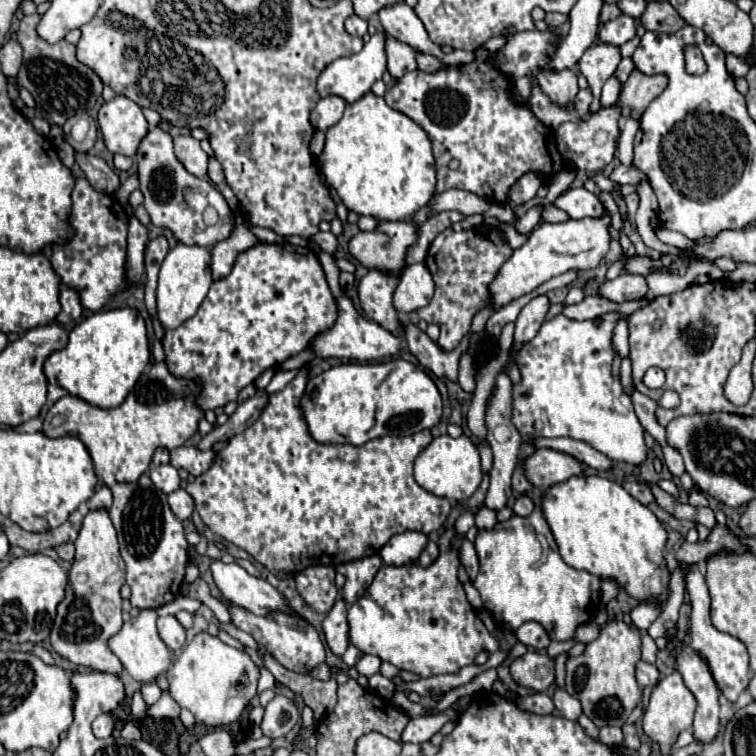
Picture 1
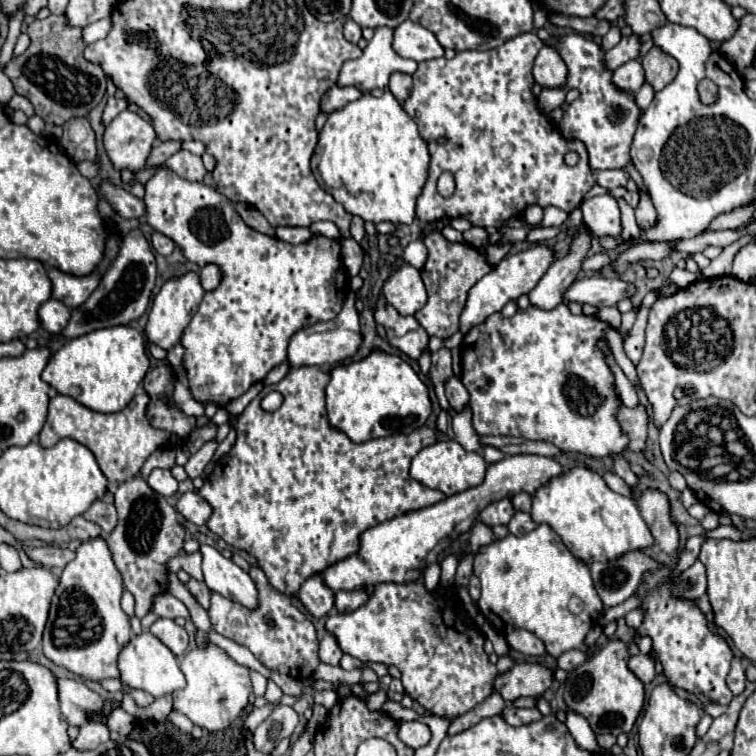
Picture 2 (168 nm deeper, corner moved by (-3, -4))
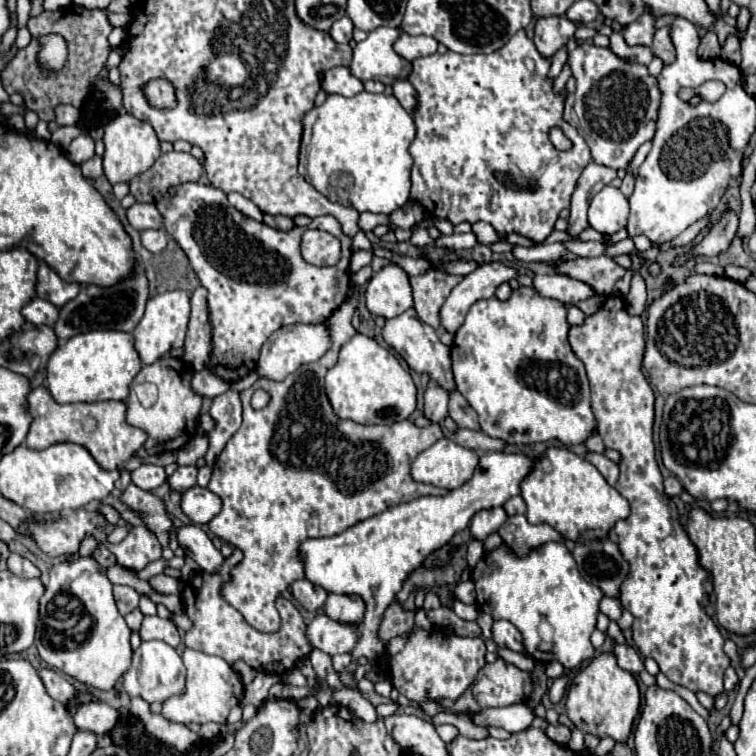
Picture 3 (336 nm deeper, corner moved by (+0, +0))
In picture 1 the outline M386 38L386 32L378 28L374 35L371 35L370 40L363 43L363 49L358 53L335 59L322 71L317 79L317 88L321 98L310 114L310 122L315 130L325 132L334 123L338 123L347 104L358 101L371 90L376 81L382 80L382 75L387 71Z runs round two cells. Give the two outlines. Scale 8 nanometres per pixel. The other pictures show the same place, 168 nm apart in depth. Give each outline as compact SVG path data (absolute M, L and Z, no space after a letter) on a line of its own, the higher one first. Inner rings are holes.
M378 28L374 35L371 35L370 40L363 43L363 49L358 53L335 59L333 63L327 65L317 79L319 96L339 96L346 100L347 104L354 103L365 96L376 81L382 80L382 75L387 71L386 38L386 32Z
M321 97L310 114L311 125L313 125L315 130L327 131L334 123L340 121L346 106L347 102L342 97Z

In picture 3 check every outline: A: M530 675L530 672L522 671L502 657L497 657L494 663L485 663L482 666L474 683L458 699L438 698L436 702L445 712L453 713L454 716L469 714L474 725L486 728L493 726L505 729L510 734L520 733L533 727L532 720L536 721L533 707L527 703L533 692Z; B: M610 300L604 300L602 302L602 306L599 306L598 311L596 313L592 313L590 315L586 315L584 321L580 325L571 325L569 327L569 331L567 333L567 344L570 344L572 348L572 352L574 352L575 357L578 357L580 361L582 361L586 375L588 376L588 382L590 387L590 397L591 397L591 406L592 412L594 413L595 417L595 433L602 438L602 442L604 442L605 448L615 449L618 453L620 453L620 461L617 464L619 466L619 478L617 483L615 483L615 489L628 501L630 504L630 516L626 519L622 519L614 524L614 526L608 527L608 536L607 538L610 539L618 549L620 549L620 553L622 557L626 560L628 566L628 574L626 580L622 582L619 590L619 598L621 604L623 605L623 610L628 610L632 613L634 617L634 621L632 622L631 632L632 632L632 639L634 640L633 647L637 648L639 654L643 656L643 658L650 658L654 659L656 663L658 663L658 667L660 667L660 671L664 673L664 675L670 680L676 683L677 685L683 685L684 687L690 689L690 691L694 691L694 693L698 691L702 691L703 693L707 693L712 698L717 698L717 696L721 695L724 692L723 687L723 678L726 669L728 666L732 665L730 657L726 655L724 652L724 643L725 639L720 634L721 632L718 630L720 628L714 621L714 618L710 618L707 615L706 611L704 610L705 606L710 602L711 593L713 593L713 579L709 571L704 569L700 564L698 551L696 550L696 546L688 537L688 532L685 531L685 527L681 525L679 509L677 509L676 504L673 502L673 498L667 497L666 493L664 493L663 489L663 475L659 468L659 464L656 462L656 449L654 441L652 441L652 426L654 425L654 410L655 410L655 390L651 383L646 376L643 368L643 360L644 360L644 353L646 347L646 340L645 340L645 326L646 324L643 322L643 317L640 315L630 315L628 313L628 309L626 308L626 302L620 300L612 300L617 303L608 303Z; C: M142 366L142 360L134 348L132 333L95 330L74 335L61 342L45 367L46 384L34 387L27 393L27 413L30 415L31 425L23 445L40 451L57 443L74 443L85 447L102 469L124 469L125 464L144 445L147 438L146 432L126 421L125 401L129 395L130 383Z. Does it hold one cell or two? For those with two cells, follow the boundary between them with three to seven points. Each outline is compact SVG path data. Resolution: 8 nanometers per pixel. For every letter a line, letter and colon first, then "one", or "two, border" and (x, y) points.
A: two, border (526, 703), (521, 702), (484, 708), (470, 715)
B: one
C: two, border (46, 384), (49, 394), (60, 403), (92, 402), (95, 400), (111, 399), (124, 402)

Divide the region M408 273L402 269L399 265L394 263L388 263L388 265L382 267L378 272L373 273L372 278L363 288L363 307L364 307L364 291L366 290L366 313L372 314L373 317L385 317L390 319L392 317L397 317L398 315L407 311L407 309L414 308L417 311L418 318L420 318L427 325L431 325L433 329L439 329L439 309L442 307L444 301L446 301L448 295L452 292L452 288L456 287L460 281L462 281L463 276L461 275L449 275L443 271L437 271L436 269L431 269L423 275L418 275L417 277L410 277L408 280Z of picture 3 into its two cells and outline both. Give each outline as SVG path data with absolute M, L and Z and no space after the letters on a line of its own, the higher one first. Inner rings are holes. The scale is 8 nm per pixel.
M392 262L373 273L363 288L363 307L366 290L366 313L375 318L380 316L390 319L413 308L412 288L408 277L402 267Z
M430 267L423 275L410 277L413 308L417 311L418 318L433 329L439 329L439 309L452 292L452 288L462 279L461 275L449 275Z

